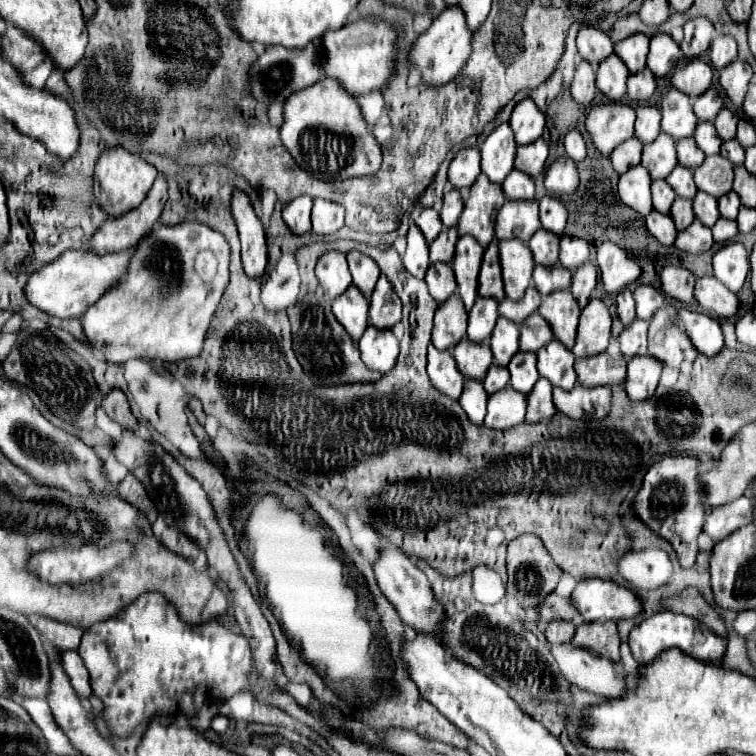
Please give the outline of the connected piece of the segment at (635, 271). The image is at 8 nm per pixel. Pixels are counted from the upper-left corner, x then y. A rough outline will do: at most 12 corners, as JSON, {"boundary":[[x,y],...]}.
{"boundary":[[609,241],[597,247],[603,289],[617,293],[641,275],[639,263]]}

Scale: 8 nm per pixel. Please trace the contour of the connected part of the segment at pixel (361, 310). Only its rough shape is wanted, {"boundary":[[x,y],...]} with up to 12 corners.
{"boundary":[[349,285],[333,315],[357,343],[369,325],[369,299]]}

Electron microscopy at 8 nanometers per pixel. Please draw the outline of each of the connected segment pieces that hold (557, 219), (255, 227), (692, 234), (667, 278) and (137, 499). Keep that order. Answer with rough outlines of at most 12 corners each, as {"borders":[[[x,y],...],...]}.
{"borders":[[[557,197],[539,199],[541,225],[561,235],[567,209]],[[245,191],[231,195],[241,237],[243,269],[261,277],[267,265],[265,231]],[[693,221],[679,231],[675,247],[705,253],[713,247],[711,229]],[[679,265],[661,271],[663,293],[693,305],[697,277]],[[131,473],[117,485],[131,505],[137,505],[151,523],[157,509],[151,505],[145,487]]]}

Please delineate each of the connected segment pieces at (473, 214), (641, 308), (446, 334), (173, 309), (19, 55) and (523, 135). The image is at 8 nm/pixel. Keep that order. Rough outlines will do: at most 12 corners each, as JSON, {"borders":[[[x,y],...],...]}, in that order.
{"borders":[[[483,173],[459,217],[461,235],[487,247],[493,215],[505,203],[501,185]],[[653,285],[633,291],[637,317],[651,319],[665,303],[665,295]],[[453,293],[435,311],[433,345],[451,349],[465,337],[467,311]],[[157,223],[79,319],[109,363],[197,357],[229,243]],[[11,25],[3,33],[3,55],[21,73],[47,59],[27,31]],[[533,99],[515,105],[509,119],[517,145],[543,135],[545,113]]]}

